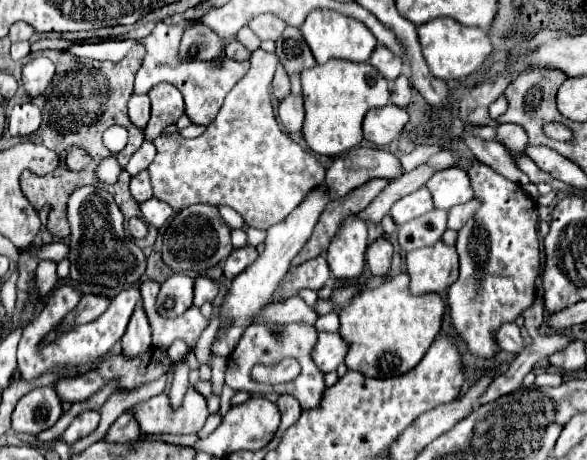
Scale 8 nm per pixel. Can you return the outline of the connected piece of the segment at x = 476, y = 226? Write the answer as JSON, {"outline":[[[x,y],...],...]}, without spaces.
{"outline":[[[476,159],[466,173],[474,197],[480,199],[482,205],[458,231],[456,249],[460,255],[460,277],[448,289],[448,305],[458,335],[468,343],[474,355],[486,359],[496,353],[496,341],[492,339],[494,331],[502,323],[514,321],[534,301],[534,281],[540,273],[540,219],[536,201],[514,181]]]}

